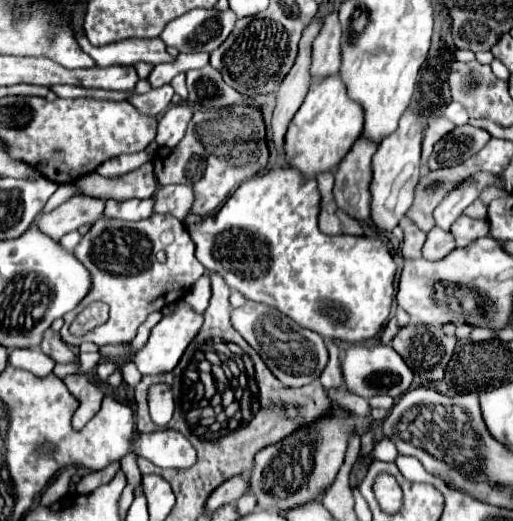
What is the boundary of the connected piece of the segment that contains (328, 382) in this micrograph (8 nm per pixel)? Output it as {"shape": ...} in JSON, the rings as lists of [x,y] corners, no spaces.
{"shape":[[[334,341],[328,343],[328,351],[330,351],[330,361],[326,365],[326,369],[322,371],[319,379],[323,387],[328,390],[342,386],[342,369],[340,369],[340,351],[336,347]]]}

